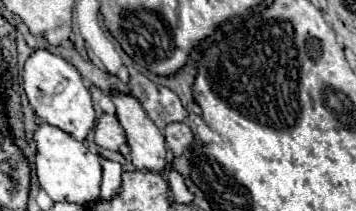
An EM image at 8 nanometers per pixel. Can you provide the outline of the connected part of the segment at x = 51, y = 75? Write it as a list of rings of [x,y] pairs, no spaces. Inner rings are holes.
[[[35,50],[23,68],[23,88],[29,98],[31,108],[43,122],[61,128],[75,140],[83,142],[89,130],[95,126],[95,110],[91,104],[91,94],[83,84],[81,74],[65,58],[51,54],[49,50]]]

